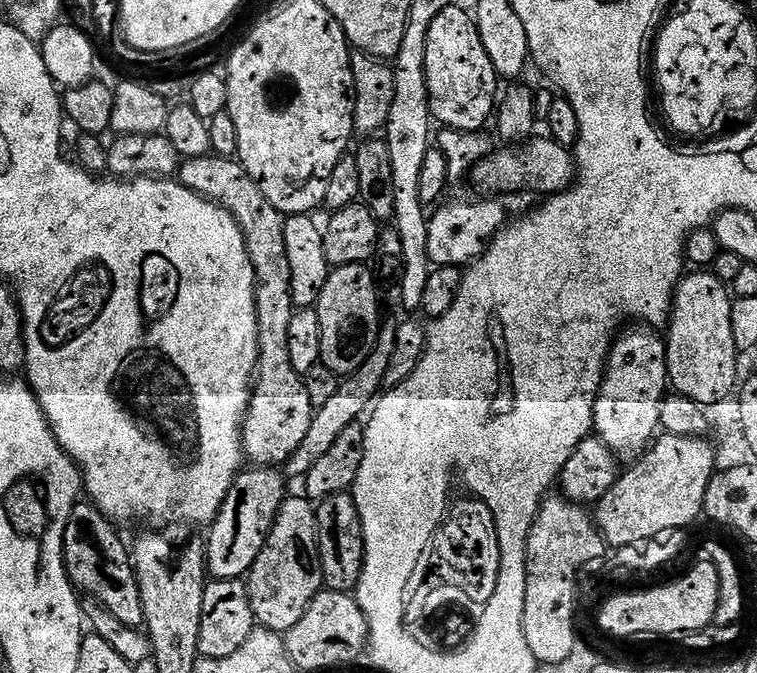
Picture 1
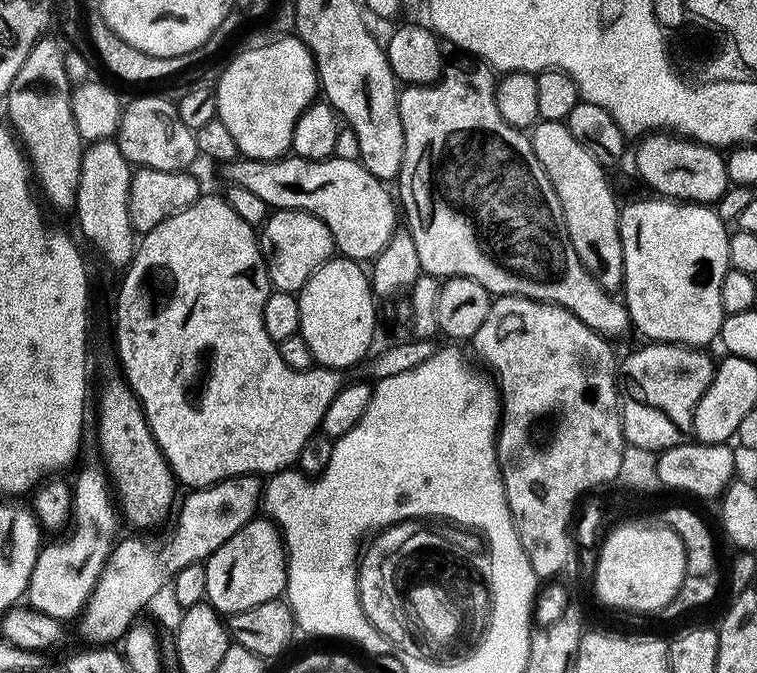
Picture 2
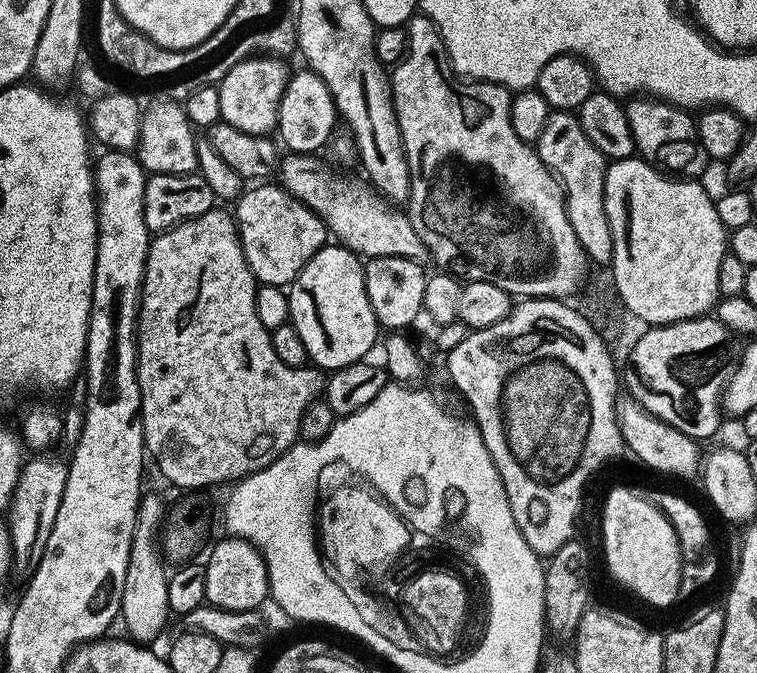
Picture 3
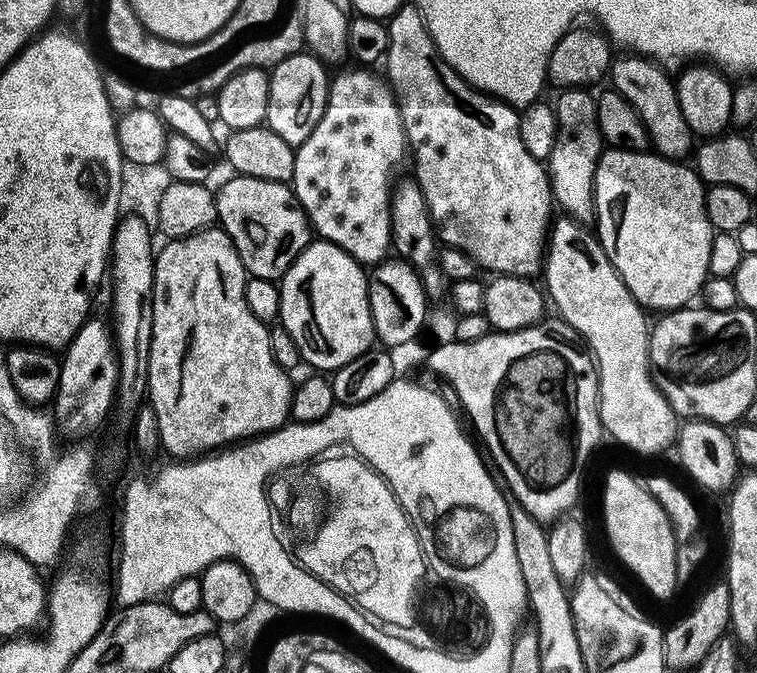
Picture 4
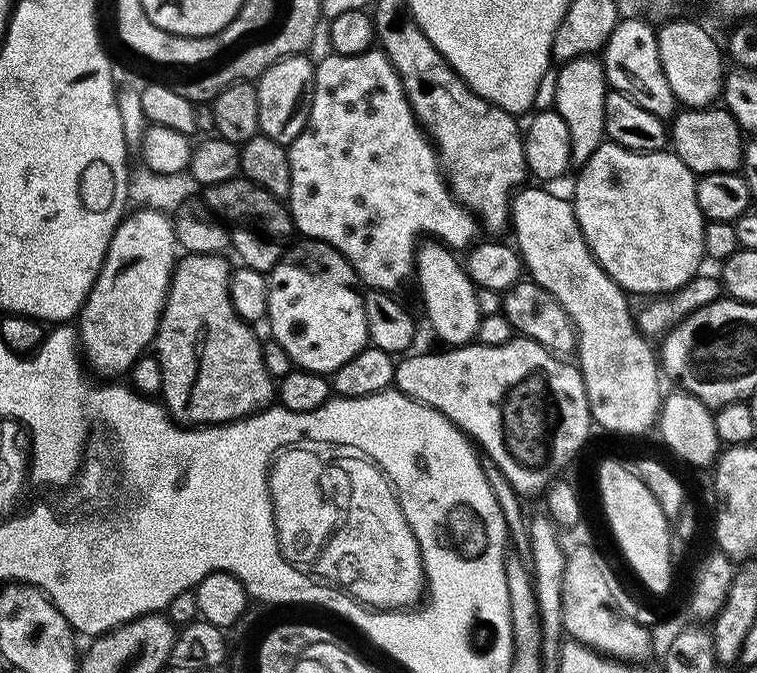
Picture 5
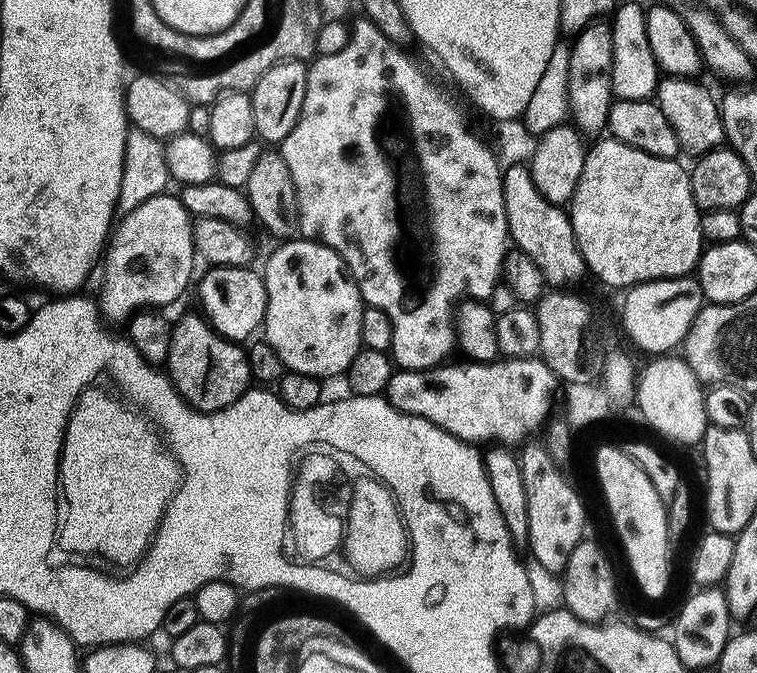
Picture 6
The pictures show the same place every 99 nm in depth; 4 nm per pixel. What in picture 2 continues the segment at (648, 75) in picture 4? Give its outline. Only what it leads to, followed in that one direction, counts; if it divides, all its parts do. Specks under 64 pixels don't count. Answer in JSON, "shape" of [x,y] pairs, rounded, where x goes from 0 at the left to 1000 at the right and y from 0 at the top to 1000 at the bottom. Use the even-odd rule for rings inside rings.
{"shape":[[[863,196],[852,201],[839,215],[840,256],[851,266],[856,279],[863,279],[868,293],[890,297],[901,303],[929,303],[946,306],[963,285],[964,269],[960,259],[960,236],[950,232],[938,214],[925,214],[881,196]]]}

